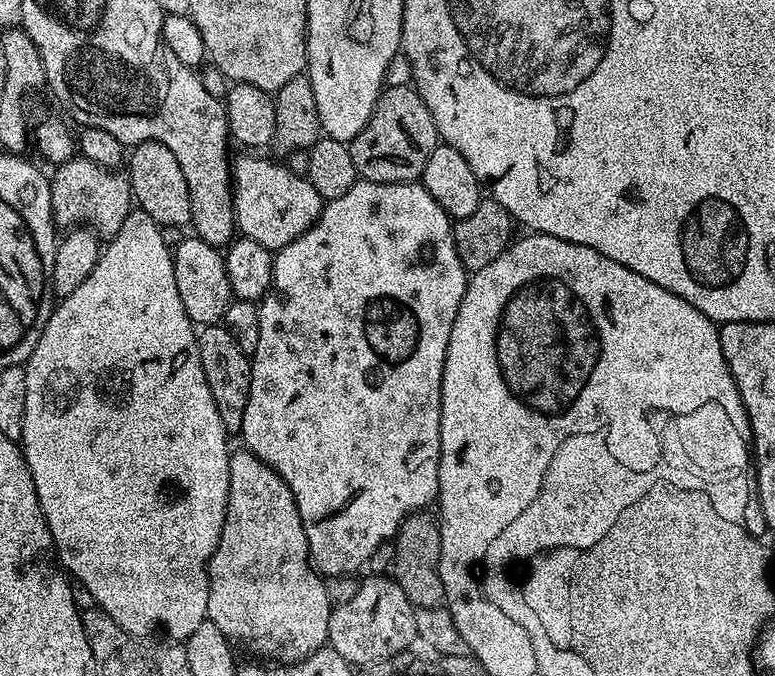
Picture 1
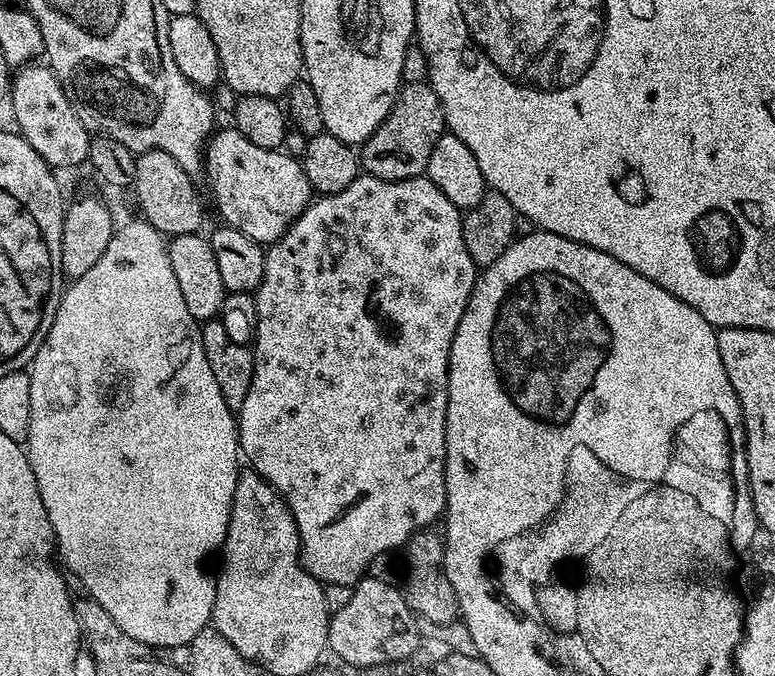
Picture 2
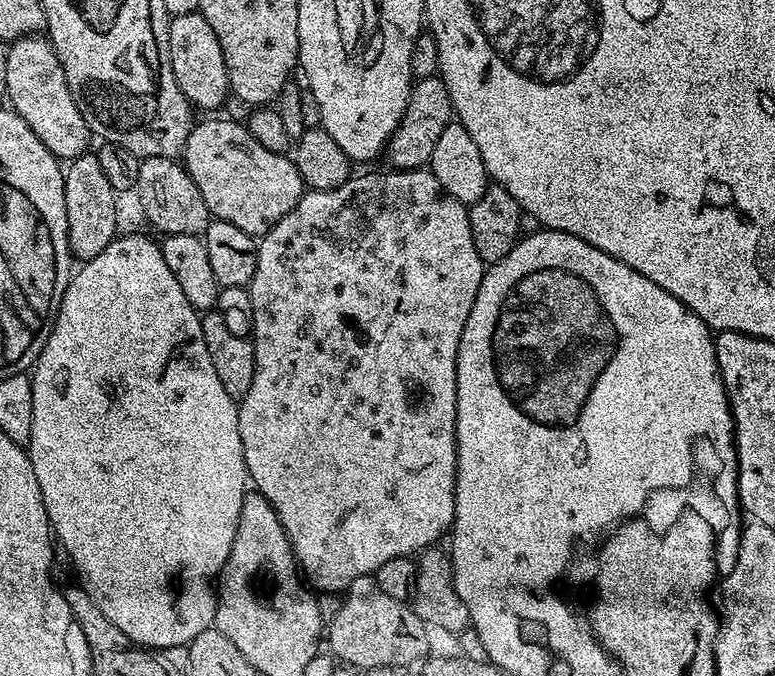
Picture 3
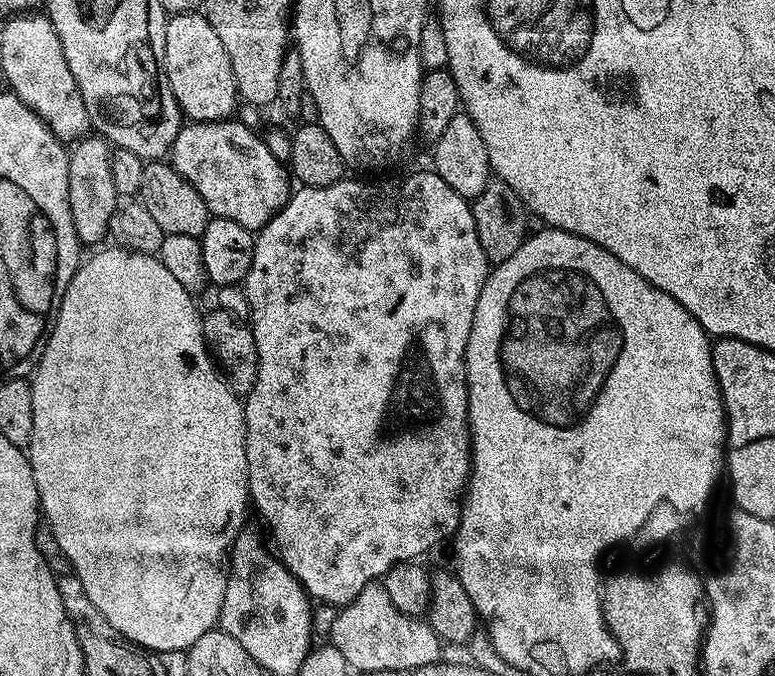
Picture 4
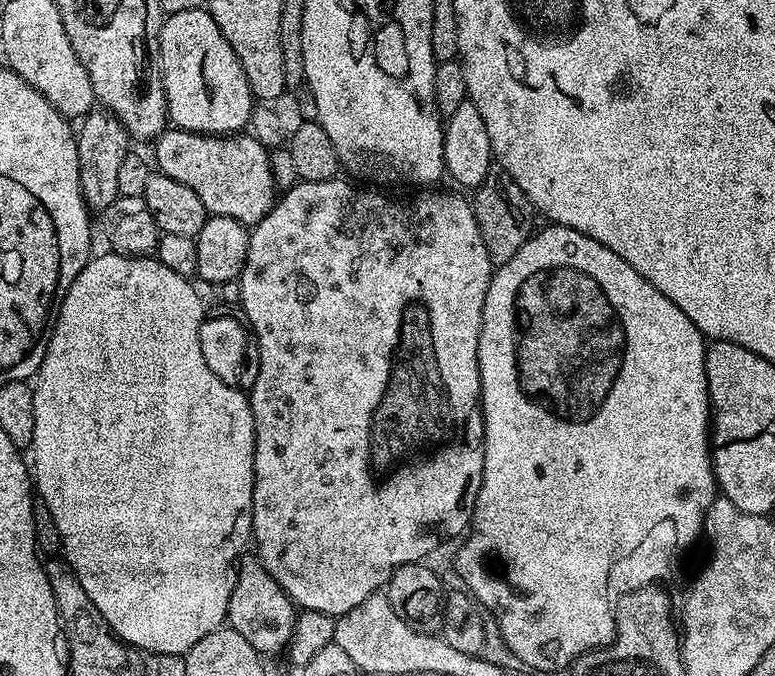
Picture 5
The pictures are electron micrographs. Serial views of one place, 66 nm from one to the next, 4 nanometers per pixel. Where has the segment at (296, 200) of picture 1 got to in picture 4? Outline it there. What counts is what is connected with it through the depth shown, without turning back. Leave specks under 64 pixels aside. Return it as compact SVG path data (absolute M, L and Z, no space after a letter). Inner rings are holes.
M236 118L185 123L172 143L170 163L194 190L198 190L212 216L230 218L230 222L246 226L253 234L282 210L290 195L289 169L270 154L263 135L255 136Z

